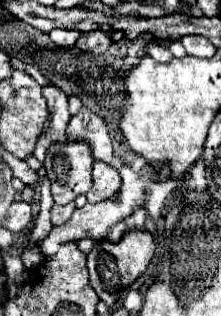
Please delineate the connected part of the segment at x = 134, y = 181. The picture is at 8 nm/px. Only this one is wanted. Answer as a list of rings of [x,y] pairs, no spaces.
[[[121,162],[119,174],[121,174],[121,188],[119,188],[119,192],[117,192],[113,198],[103,200],[103,202],[95,202],[95,204],[89,204],[89,202],[87,202],[83,208],[77,208],[77,210],[73,212],[73,216],[71,216],[69,222],[65,222],[63,226],[53,226],[51,232],[47,234],[47,238],[43,238],[41,244],[39,244],[39,248],[41,248],[43,254],[51,256],[51,254],[55,254],[55,252],[59,250],[61,244],[73,242],[73,240],[79,240],[79,238],[93,238],[93,240],[105,238],[115,224],[119,224],[121,220],[125,220],[125,218],[131,216],[137,208],[143,206],[145,194],[147,194],[147,186],[149,186],[149,184],[167,182],[167,180],[171,178],[171,168],[169,168],[169,164],[165,162],[165,164],[159,166],[159,172],[157,172],[157,168],[155,168],[153,164],[145,164],[145,168],[143,168],[141,172],[135,172],[135,170],[131,168],[131,164]]]

